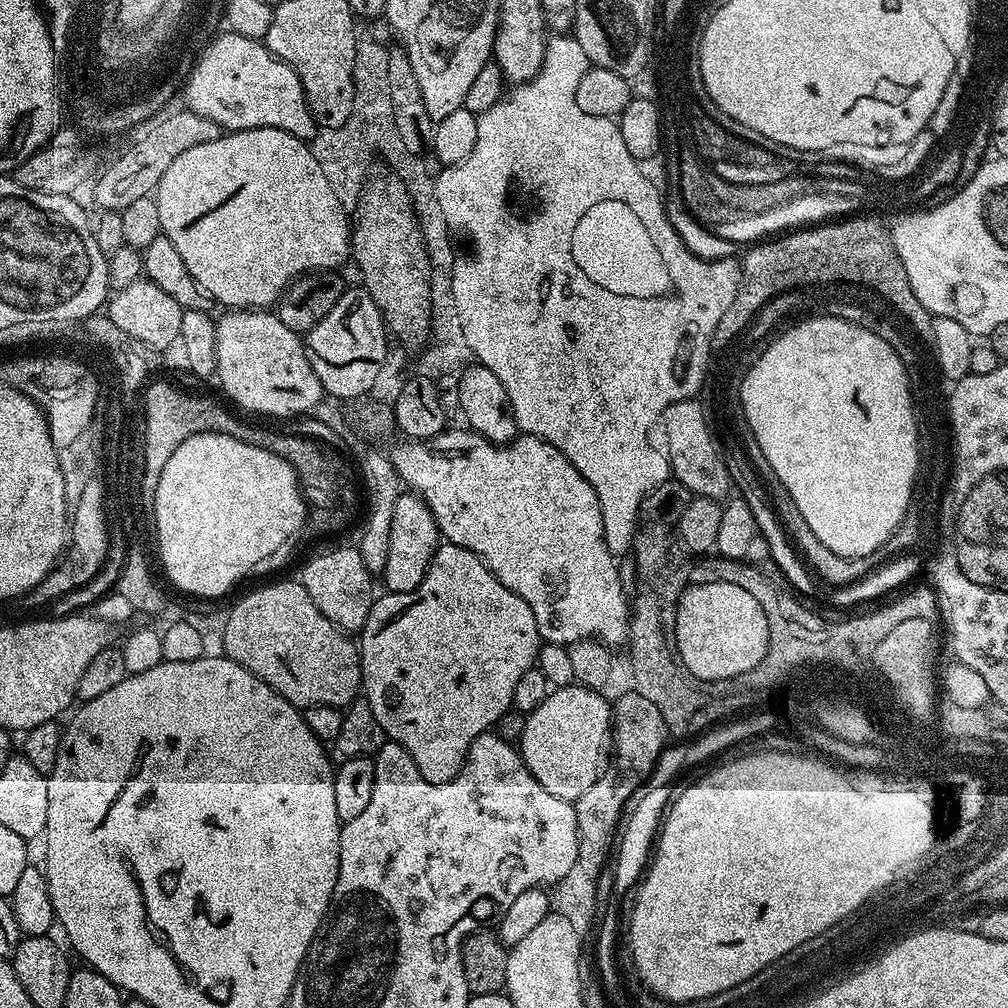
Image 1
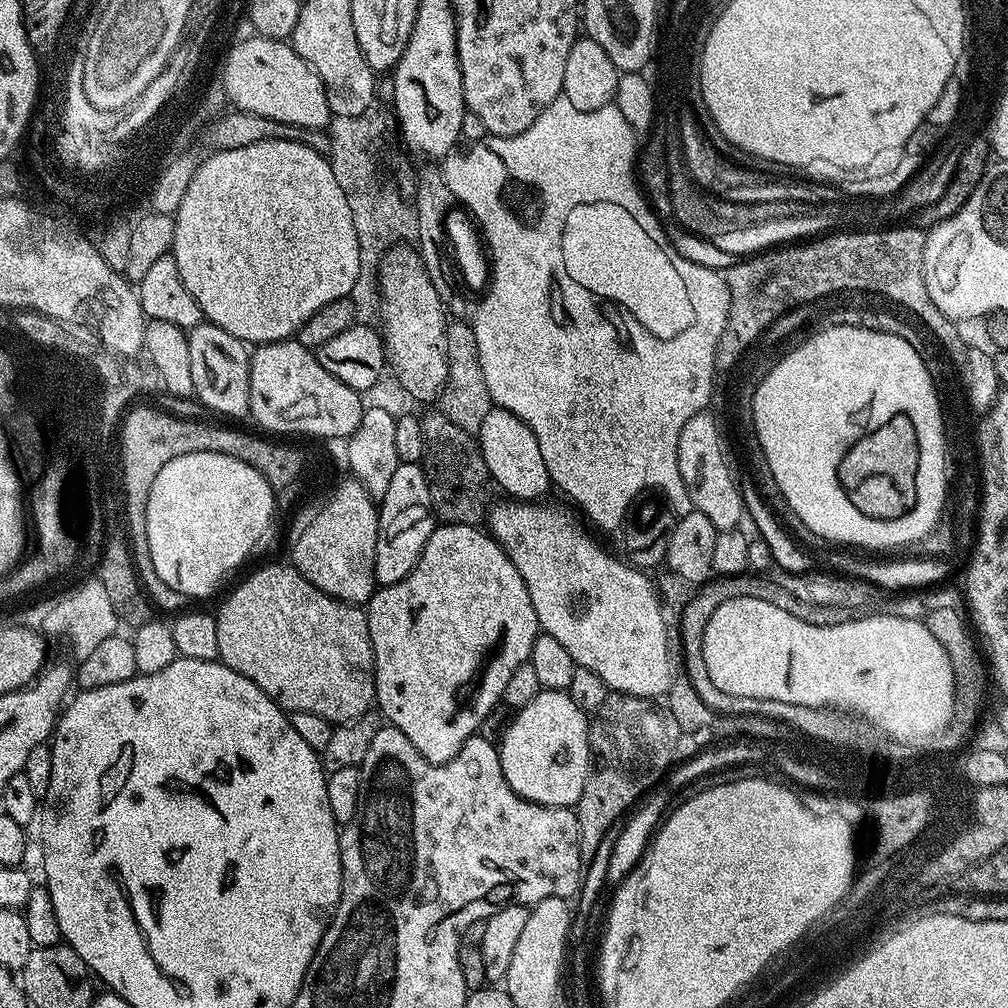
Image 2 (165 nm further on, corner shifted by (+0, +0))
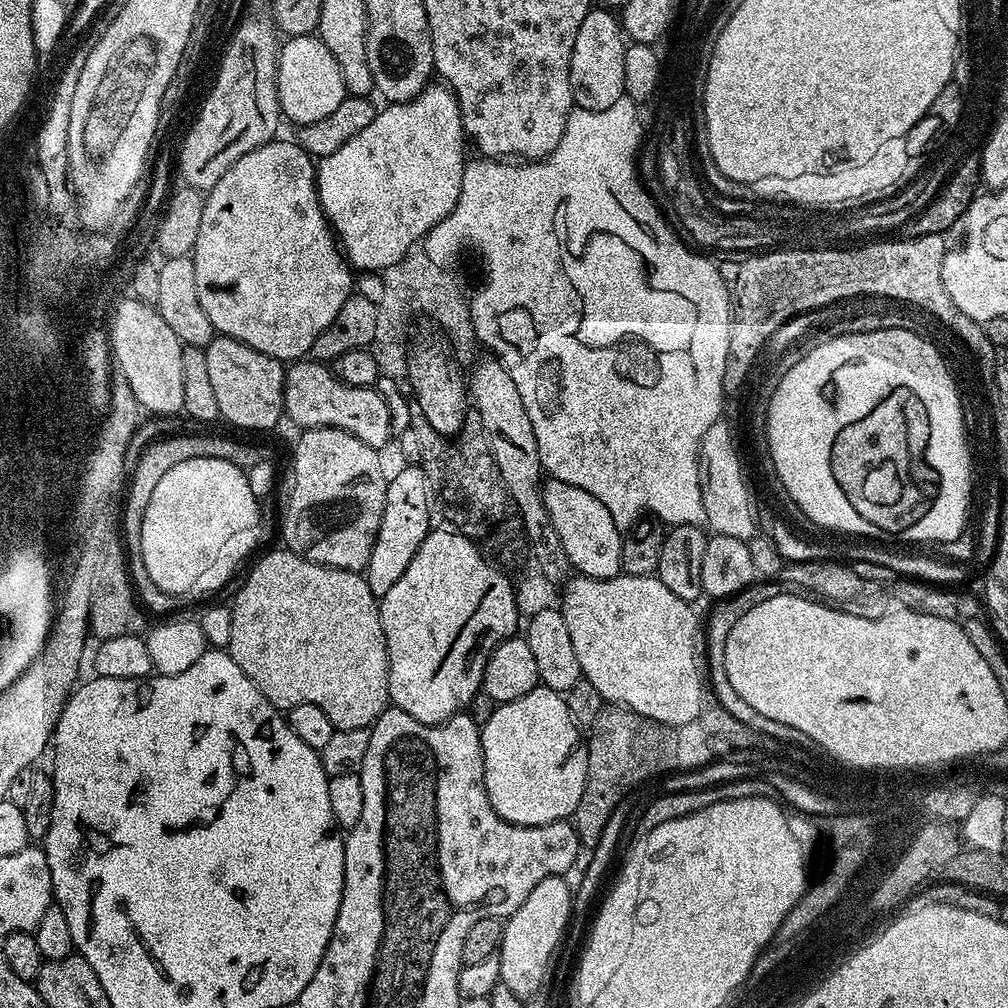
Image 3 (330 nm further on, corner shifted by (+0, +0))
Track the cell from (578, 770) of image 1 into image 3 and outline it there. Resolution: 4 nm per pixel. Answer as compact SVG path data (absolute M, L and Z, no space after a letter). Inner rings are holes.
M538 686L514 702L497 704L490 722L480 730L484 751L484 785L490 806L503 820L512 824L538 826L568 820L575 813L586 786L588 746L581 729L573 720L567 699L561 693Z

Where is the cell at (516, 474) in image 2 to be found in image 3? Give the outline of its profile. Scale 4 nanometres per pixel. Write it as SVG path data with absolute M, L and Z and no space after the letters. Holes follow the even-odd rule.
M545 479L540 493L546 514L550 514L554 530L558 530L558 542L562 542L562 550L566 550L566 558L572 563L573 569L579 575L595 580L621 575L624 536L614 518L610 518L610 510L606 510L606 506L602 506L602 502L594 498L594 494L586 494L586 490L570 486L561 480Z

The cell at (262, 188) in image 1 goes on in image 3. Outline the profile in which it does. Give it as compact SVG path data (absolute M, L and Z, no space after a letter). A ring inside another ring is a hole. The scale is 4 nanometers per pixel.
M281 138L272 139L269 144L263 144L258 150L250 150L218 182L209 188L204 198L204 209L202 210L202 223L198 229L198 242L193 246L190 253L194 262L194 278L198 281L198 302L202 302L202 310L206 310L206 318L216 328L221 336L229 336L270 358L281 362L295 362L305 359L311 353L314 346L314 338L334 322L338 310L342 310L342 302L353 295L352 288L353 269L350 267L333 231L328 226L328 219L324 217L324 211L320 205L320 199L316 193L316 164L313 157L309 156L299 143Z

